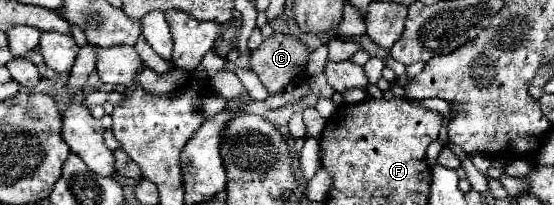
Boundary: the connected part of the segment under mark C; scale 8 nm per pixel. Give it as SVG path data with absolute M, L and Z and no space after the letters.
M274 33L266 37L258 49L252 51L250 67L256 71L268 93L276 95L284 93L292 81L302 79L310 53L312 51L300 39L284 33Z

